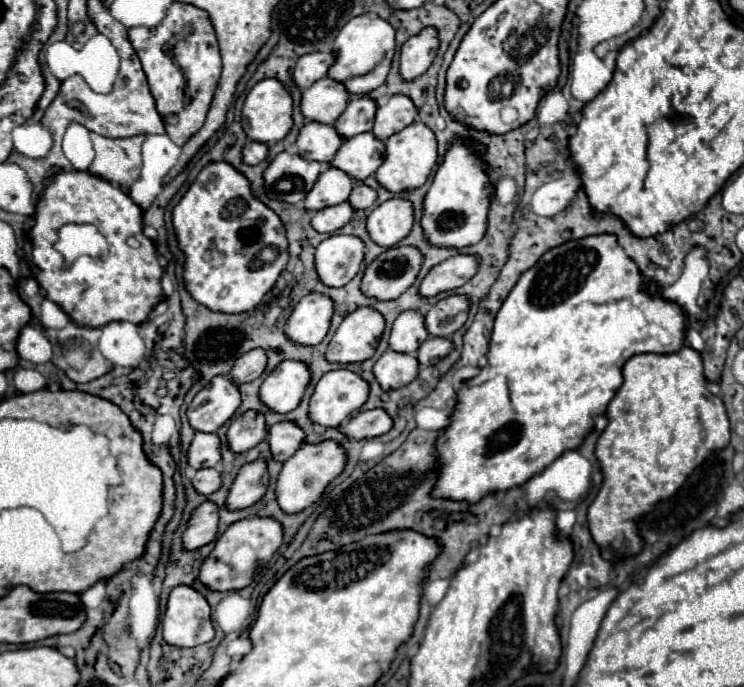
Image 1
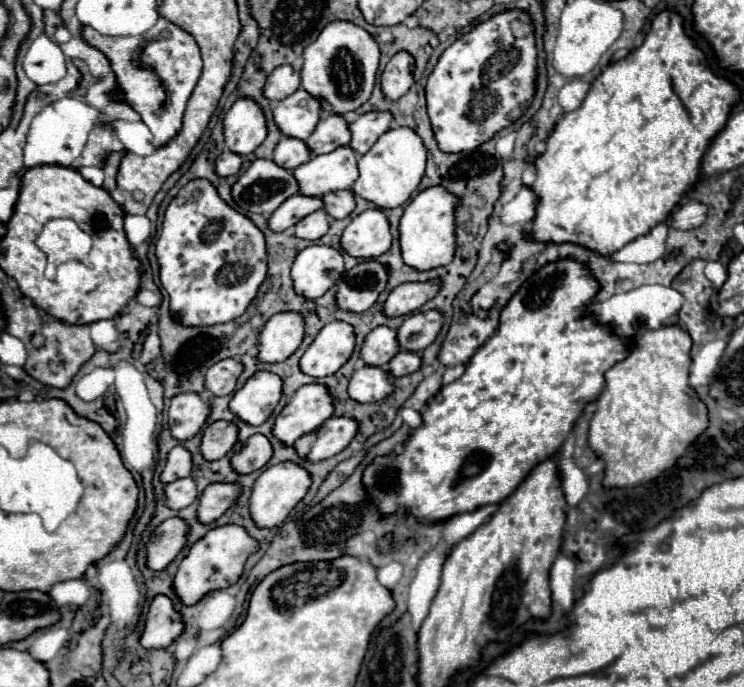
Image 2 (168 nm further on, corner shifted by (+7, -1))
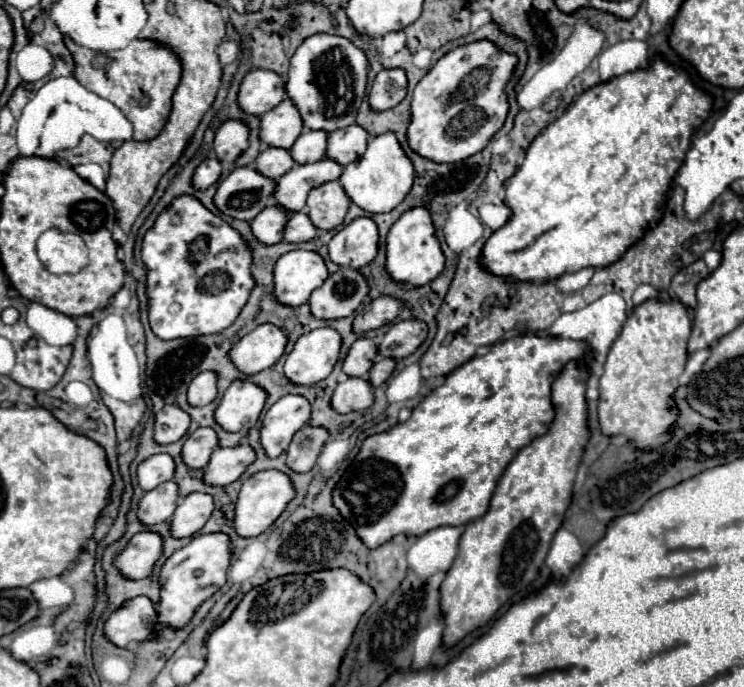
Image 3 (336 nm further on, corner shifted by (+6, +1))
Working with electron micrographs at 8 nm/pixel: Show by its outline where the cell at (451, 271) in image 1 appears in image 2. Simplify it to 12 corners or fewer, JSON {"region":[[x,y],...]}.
{"region":[[440,278],[406,282],[386,300],[386,316],[416,312],[442,288]]}

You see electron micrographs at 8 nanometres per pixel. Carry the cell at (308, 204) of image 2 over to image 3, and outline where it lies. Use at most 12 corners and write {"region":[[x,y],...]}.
{"region":[[275,206],[249,222],[253,236],[265,246],[283,240],[283,224],[291,212]]}

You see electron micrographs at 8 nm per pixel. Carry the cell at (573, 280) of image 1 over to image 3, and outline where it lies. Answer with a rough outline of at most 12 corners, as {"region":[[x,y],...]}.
{"region":[[513,336],[363,440],[371,550],[483,516],[585,342]]}

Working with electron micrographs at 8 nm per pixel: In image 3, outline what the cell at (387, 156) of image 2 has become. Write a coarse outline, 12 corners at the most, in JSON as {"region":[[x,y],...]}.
{"region":[[391,132],[369,140],[339,184],[369,214],[391,212],[415,174]]}

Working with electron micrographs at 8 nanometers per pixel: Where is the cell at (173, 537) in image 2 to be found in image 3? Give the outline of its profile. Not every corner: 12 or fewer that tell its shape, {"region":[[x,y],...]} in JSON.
{"region":[[135,534],[113,564],[127,580],[147,578],[161,536]]}

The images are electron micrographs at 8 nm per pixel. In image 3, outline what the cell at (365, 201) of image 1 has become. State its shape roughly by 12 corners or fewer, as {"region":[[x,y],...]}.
{"region":[[339,182],[315,186],[307,216],[315,228],[335,230],[349,208]]}

